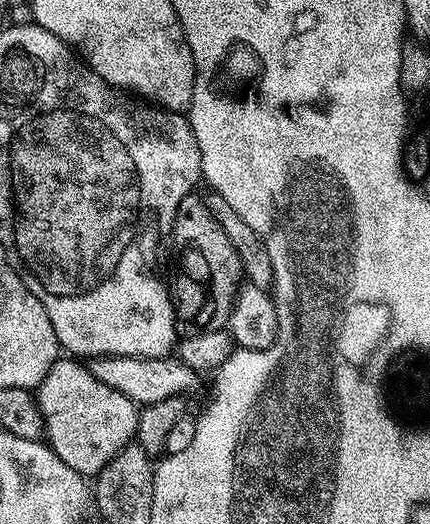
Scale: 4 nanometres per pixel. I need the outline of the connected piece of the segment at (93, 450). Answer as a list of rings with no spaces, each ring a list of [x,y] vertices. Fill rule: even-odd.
[[[58,358],[45,380],[35,388],[35,398],[45,423],[43,435],[48,447],[80,475],[97,476],[111,457],[134,442],[138,404],[133,404],[134,400],[123,392],[111,389],[111,385],[103,385],[103,381],[76,358]]]

